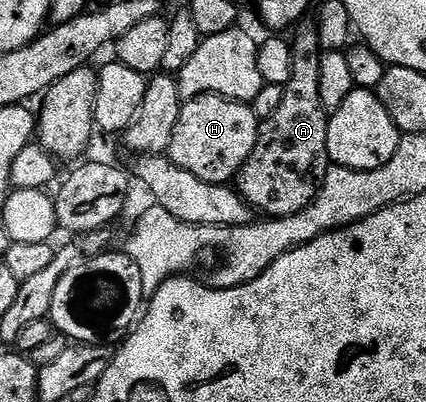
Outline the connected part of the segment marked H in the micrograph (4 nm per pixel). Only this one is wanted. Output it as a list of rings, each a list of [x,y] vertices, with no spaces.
[[[204,93],[182,104],[167,155],[183,171],[191,171],[191,175],[212,185],[223,185],[236,178],[255,151],[258,128],[259,118],[252,104]]]

